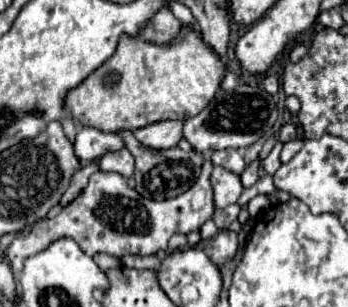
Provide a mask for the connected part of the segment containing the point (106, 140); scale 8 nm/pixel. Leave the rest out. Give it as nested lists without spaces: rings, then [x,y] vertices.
[[[81,128],[77,138],[75,138],[75,154],[77,158],[85,162],[95,162],[107,152],[117,152],[125,148],[125,142],[121,140],[119,134],[107,134],[97,128]]]

